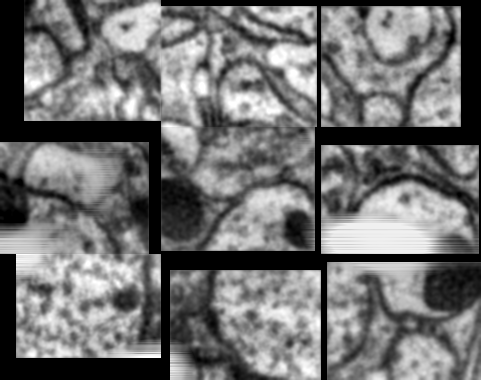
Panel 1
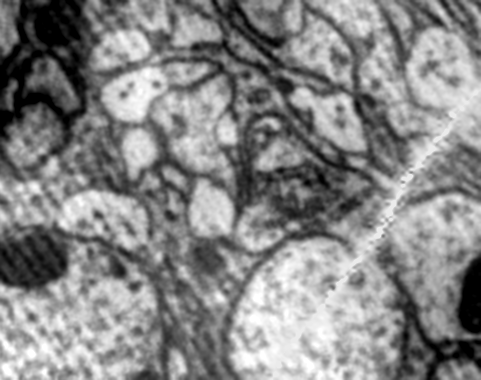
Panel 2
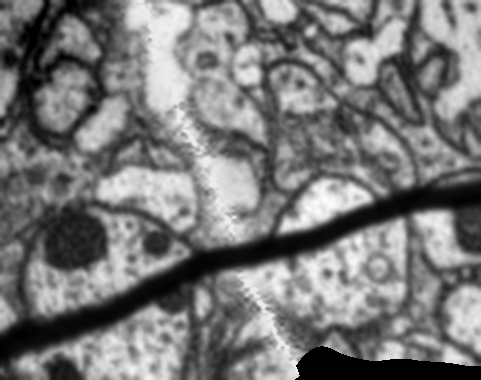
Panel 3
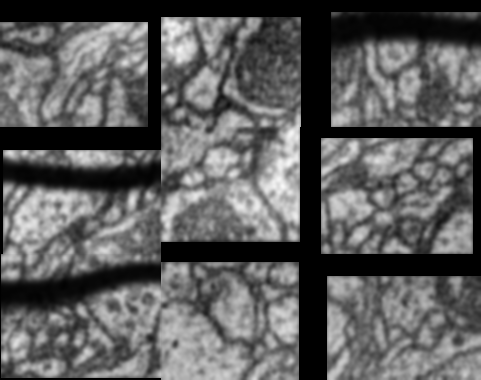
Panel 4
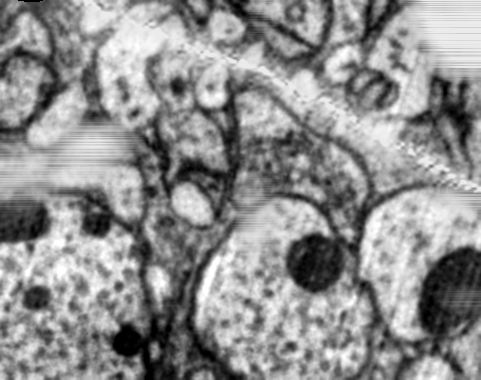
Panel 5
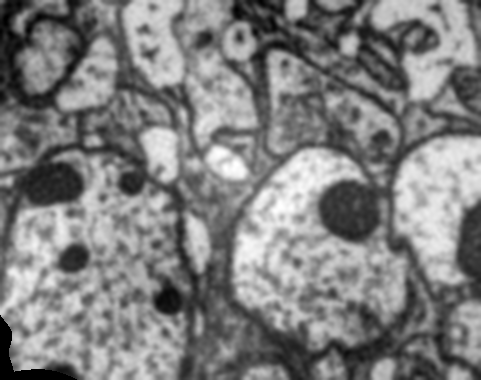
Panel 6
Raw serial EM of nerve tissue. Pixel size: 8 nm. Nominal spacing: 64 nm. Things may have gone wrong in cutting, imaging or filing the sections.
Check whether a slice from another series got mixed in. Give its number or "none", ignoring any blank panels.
4

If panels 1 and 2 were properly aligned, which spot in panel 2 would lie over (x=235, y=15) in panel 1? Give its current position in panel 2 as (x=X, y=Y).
(x=259, y=63)

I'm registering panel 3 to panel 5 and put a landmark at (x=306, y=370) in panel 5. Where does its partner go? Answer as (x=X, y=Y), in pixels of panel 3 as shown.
(x=343, y=302)

